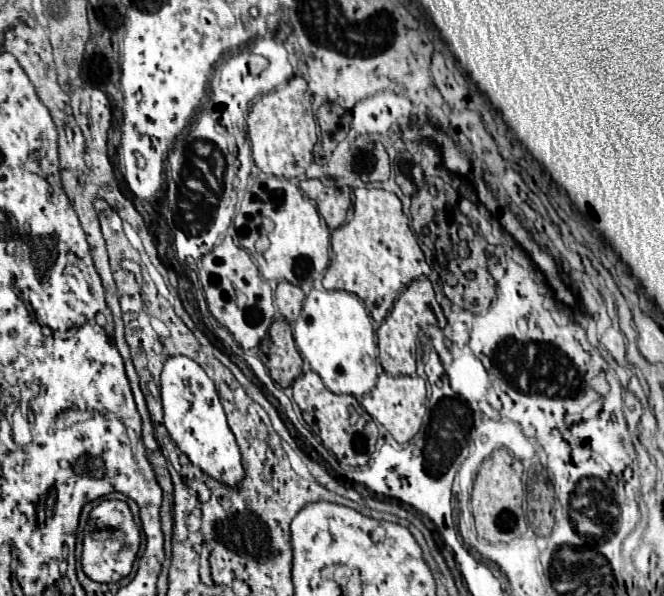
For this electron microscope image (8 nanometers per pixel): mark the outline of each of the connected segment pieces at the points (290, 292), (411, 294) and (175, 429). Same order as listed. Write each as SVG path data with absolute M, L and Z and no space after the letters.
M281 281L275 289L275 303L287 323L293 323L299 317L303 299L305 299L305 293L287 281Z
M427 277L417 279L411 285L407 285L407 289L395 301L391 313L385 317L385 321L377 329L379 351L381 351L379 359L381 359L381 367L385 373L389 373L389 375L413 375L415 373L415 339L417 339L417 333L425 325L439 325L437 313L439 313L439 305L435 301L433 285Z
M169 357L161 371L161 397L165 411L165 427L177 447L213 479L235 487L241 477L241 453L231 433L219 395L207 373L189 357Z

